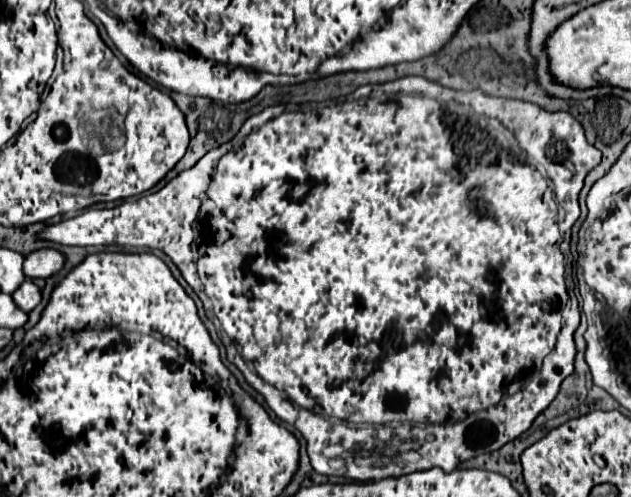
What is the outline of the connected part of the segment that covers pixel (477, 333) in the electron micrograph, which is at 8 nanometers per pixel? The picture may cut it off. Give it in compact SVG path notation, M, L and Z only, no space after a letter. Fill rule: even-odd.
M401 77L389 83L363 85L337 101L305 105L287 103L285 107L275 105L267 107L265 113L279 115L263 121L263 125L263 115L253 115L231 141L209 151L197 165L181 171L161 191L129 199L115 209L85 211L79 217L45 227L37 239L57 245L127 245L161 249L179 267L183 278L195 292L203 283L207 297L213 301L215 317L235 343L237 355L229 355L229 359L243 371L249 385L265 397L273 413L301 431L307 439L311 465L321 475L341 475L353 481L379 481L431 467L441 467L449 473L459 463L483 453L493 453L527 431L533 419L555 399L561 381L573 373L573 359L577 353L574 333L580 324L580 309L574 294L572 264L566 266L567 295L563 277L565 259L561 251L570 256L571 225L579 219L579 191L585 175L601 161L601 151L587 143L581 123L565 111L549 113L541 107L529 105L527 101L485 97L479 89L453 91L423 77ZM399 93L429 93L429 97L419 95L413 99L403 97L401 101L393 99L393 95ZM549 353L551 363L543 363ZM333 417L355 423L391 425L397 435L397 447L393 443L383 443L383 455L357 455L357 461L365 465L351 465L335 471L327 465L327 457L323 455L333 427Z

